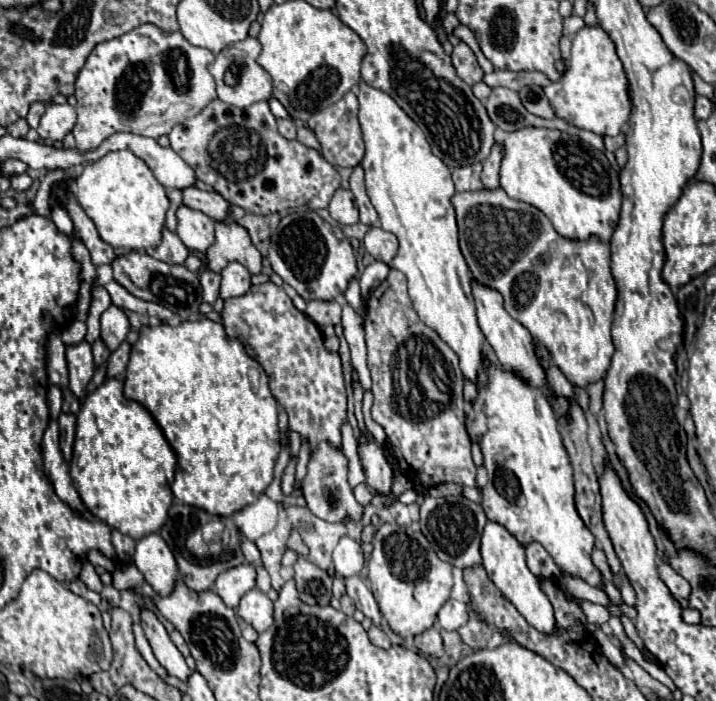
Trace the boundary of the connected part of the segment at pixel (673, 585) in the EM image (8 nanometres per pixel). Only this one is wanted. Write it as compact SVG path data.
M657 558L657 570L659 570L659 576L661 580L665 582L665 586L671 590L671 594L675 598L687 598L689 592L691 592L691 586L685 578L681 578L669 564L665 564L661 558Z

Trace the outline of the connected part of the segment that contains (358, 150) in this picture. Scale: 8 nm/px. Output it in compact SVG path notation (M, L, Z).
M347 92L337 104L323 108L321 112L315 112L309 118L309 128L315 132L317 140L321 142L323 148L323 158L333 164L333 166L357 166L363 160L365 148L363 148L363 138L361 138L361 128L357 122L357 96L353 92Z

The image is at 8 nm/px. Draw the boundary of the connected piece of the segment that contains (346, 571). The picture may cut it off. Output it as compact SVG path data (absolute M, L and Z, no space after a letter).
M345 536L333 550L333 568L337 578L349 578L359 574L363 568L363 562L365 558L363 558L361 544L351 540L349 536Z

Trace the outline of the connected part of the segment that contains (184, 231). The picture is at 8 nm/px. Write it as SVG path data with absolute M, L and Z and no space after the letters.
M187 206L177 210L177 218L177 236L183 240L183 244L193 252L205 254L215 240L215 220L197 210L189 210Z

